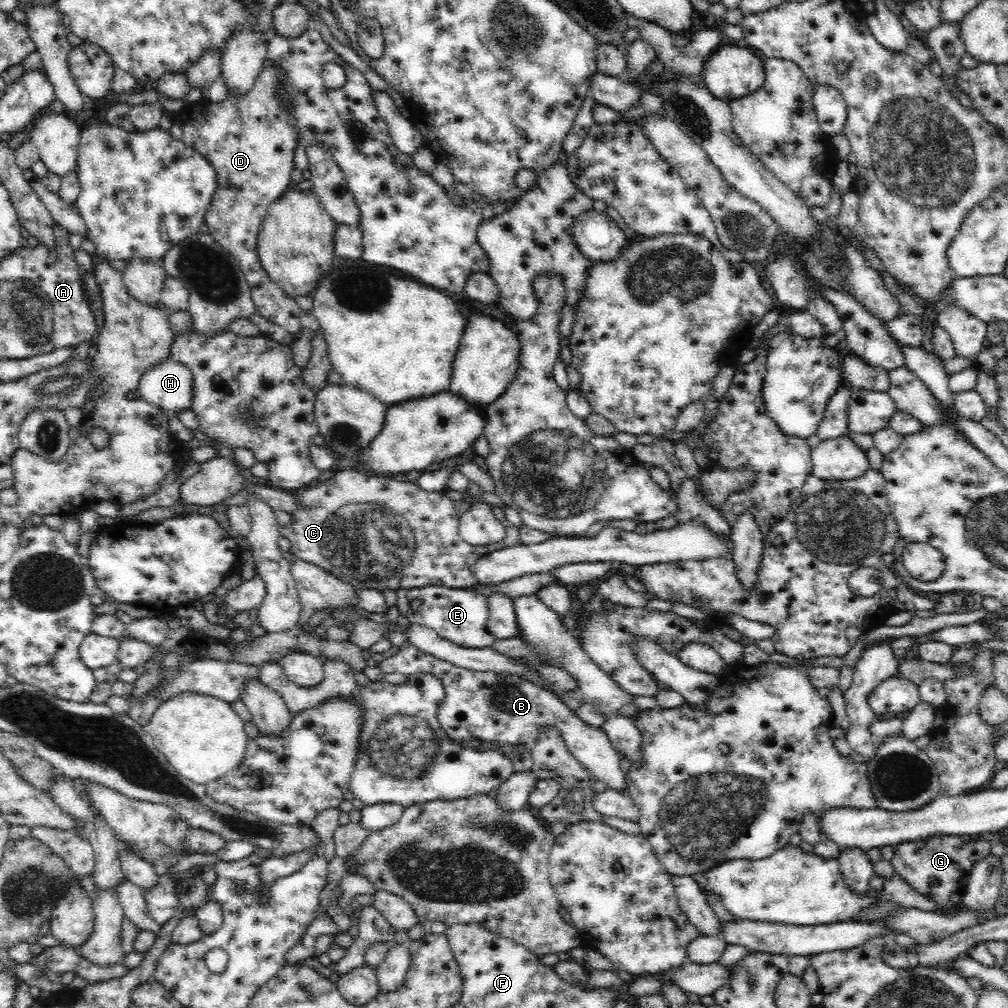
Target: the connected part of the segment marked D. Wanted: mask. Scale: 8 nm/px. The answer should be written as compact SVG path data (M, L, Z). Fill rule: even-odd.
M266 63L259 77L256 78L252 91L248 91L244 96L228 94L227 99L222 103L212 103L202 99L195 104L187 105L182 112L171 114L171 126L167 131L172 138L184 142L186 146L200 153L204 159L208 159L214 167L216 191L208 206L205 224L213 240L239 262L239 267L250 287L250 298L254 303L255 313L271 323L280 325L287 333L298 339L305 331L301 324L303 312L294 299L288 297L277 284L272 282L260 263L257 246L257 236L268 208L280 199L284 191L294 186L290 172L294 168L292 154L294 148L298 146L298 133L294 121L282 109L284 103L276 91L276 80L278 80L278 71Z

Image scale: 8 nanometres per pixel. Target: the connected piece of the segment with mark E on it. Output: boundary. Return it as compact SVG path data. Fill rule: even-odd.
M434 585L413 589L399 588L397 595L399 614L405 614L411 624L429 628L452 644L466 648L484 648L495 640L486 628L490 617L490 603L484 595L476 594L470 589L451 589ZM414 600L420 601L416 608L411 606Z

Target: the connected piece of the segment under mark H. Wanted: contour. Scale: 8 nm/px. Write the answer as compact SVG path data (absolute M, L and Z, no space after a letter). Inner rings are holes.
M165 360L147 370L139 382L139 393L148 402L171 416L191 410L193 403L193 374L181 362Z

